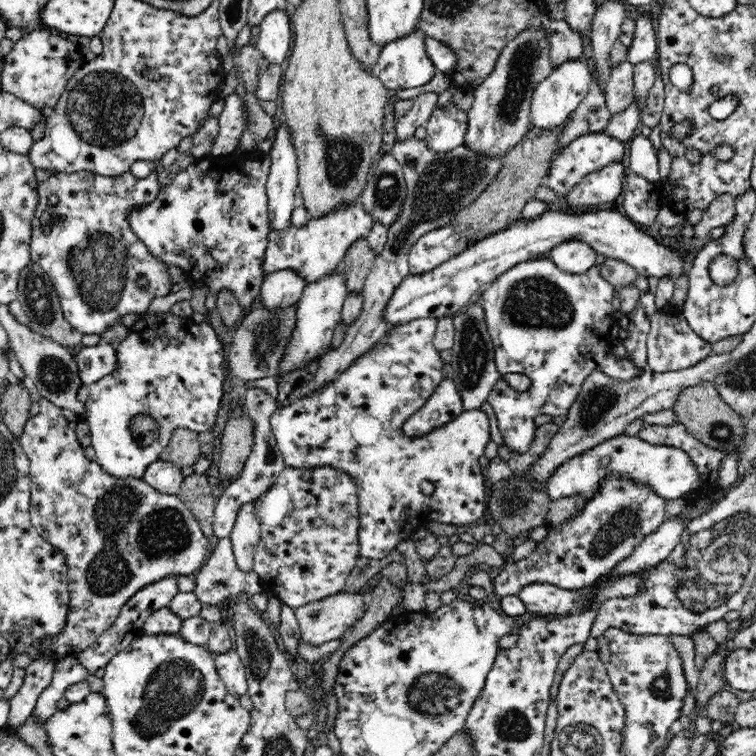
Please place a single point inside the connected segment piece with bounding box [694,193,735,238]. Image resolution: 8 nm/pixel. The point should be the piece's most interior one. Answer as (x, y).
(720, 211)

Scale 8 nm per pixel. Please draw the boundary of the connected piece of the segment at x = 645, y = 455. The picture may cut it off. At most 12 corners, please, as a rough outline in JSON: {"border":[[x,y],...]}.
{"border":[[633,430],[561,463],[546,479],[552,501],[600,479],[648,484],[666,500],[702,486],[686,451]]}

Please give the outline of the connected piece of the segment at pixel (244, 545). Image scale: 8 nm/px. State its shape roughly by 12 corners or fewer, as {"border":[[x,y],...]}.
{"border":[[256,502],[235,514],[229,535],[240,572],[252,572],[261,540]]}

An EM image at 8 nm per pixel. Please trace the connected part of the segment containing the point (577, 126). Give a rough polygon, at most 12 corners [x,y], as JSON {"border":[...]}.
{"border":[[592,72],[588,94],[572,112],[556,153],[578,136],[604,132],[613,113]]}

